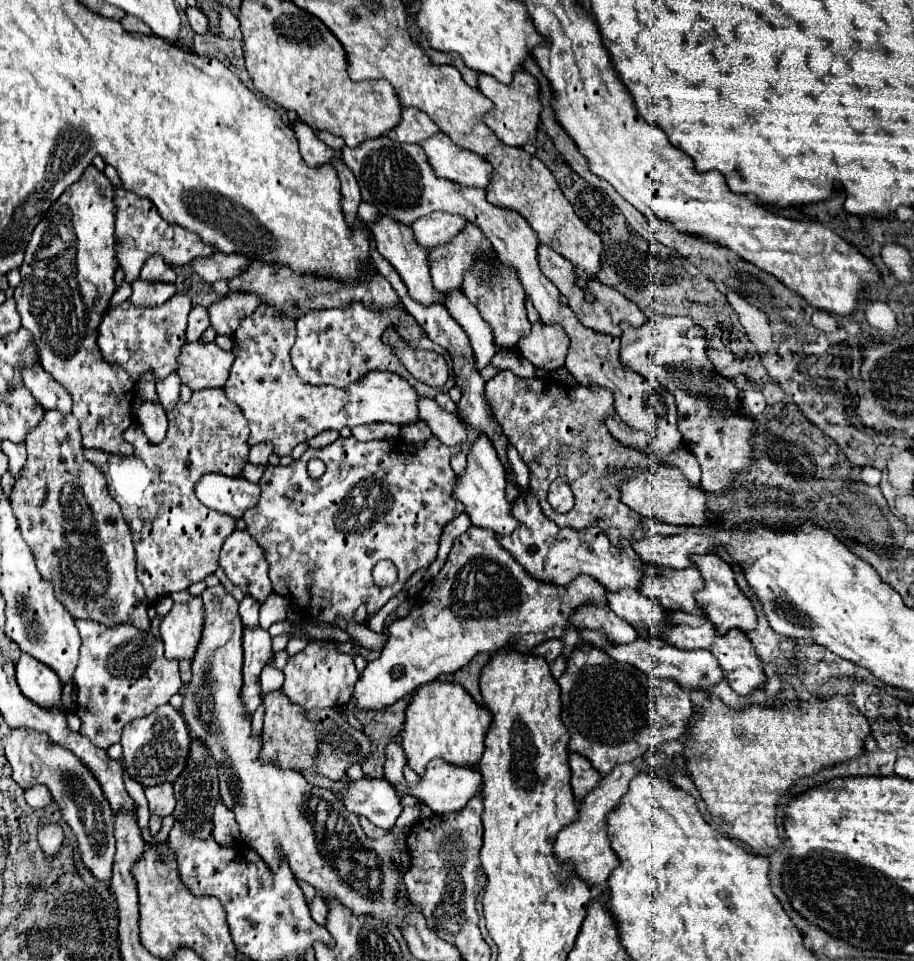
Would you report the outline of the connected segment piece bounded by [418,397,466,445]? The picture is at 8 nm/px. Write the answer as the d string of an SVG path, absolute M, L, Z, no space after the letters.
M430 397L418 399L418 417L446 445L458 445L458 443L464 445L466 443L464 425L452 413L446 413L444 409L440 409L434 399L430 399Z

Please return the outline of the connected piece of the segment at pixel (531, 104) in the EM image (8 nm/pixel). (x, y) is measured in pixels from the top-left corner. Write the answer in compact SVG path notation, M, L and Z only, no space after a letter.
M516 71L510 85L504 85L490 75L478 73L478 89L484 97L488 97L494 107L490 113L484 115L484 123L496 133L496 137L504 145L522 147L524 143L536 141L536 125L538 125L538 113L540 113L540 101L538 101L538 87L536 79L526 71Z

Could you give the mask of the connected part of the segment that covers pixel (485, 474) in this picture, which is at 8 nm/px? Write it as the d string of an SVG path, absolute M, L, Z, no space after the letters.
M482 433L474 439L474 443L468 449L466 469L456 479L452 497L458 499L466 507L466 513L470 515L474 525L480 525L484 529L492 529L498 535L508 535L508 533L512 533L512 529L516 529L516 519L510 515L510 503L506 501L504 489L506 489L504 465L500 461L492 441L488 439L488 435Z

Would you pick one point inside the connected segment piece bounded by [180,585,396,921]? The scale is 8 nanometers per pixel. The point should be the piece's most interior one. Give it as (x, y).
(279, 813)

